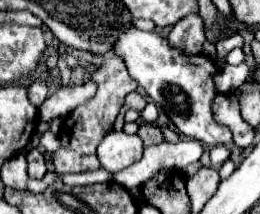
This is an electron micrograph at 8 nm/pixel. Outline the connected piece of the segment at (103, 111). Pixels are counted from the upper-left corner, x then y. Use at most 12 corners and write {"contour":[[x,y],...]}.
{"contour":[[106,54],[96,94],[64,120],[56,172],[100,168],[96,148],[126,94],[138,88],[126,64]]}

